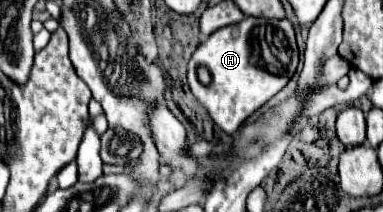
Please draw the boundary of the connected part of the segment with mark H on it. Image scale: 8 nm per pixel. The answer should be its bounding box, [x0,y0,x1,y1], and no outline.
[188,17,298,135]

